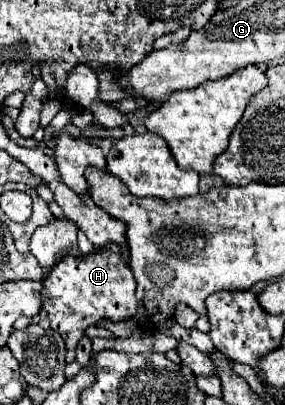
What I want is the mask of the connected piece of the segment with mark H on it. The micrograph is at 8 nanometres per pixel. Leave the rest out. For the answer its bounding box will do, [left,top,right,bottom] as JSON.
[41,243,135,361]

